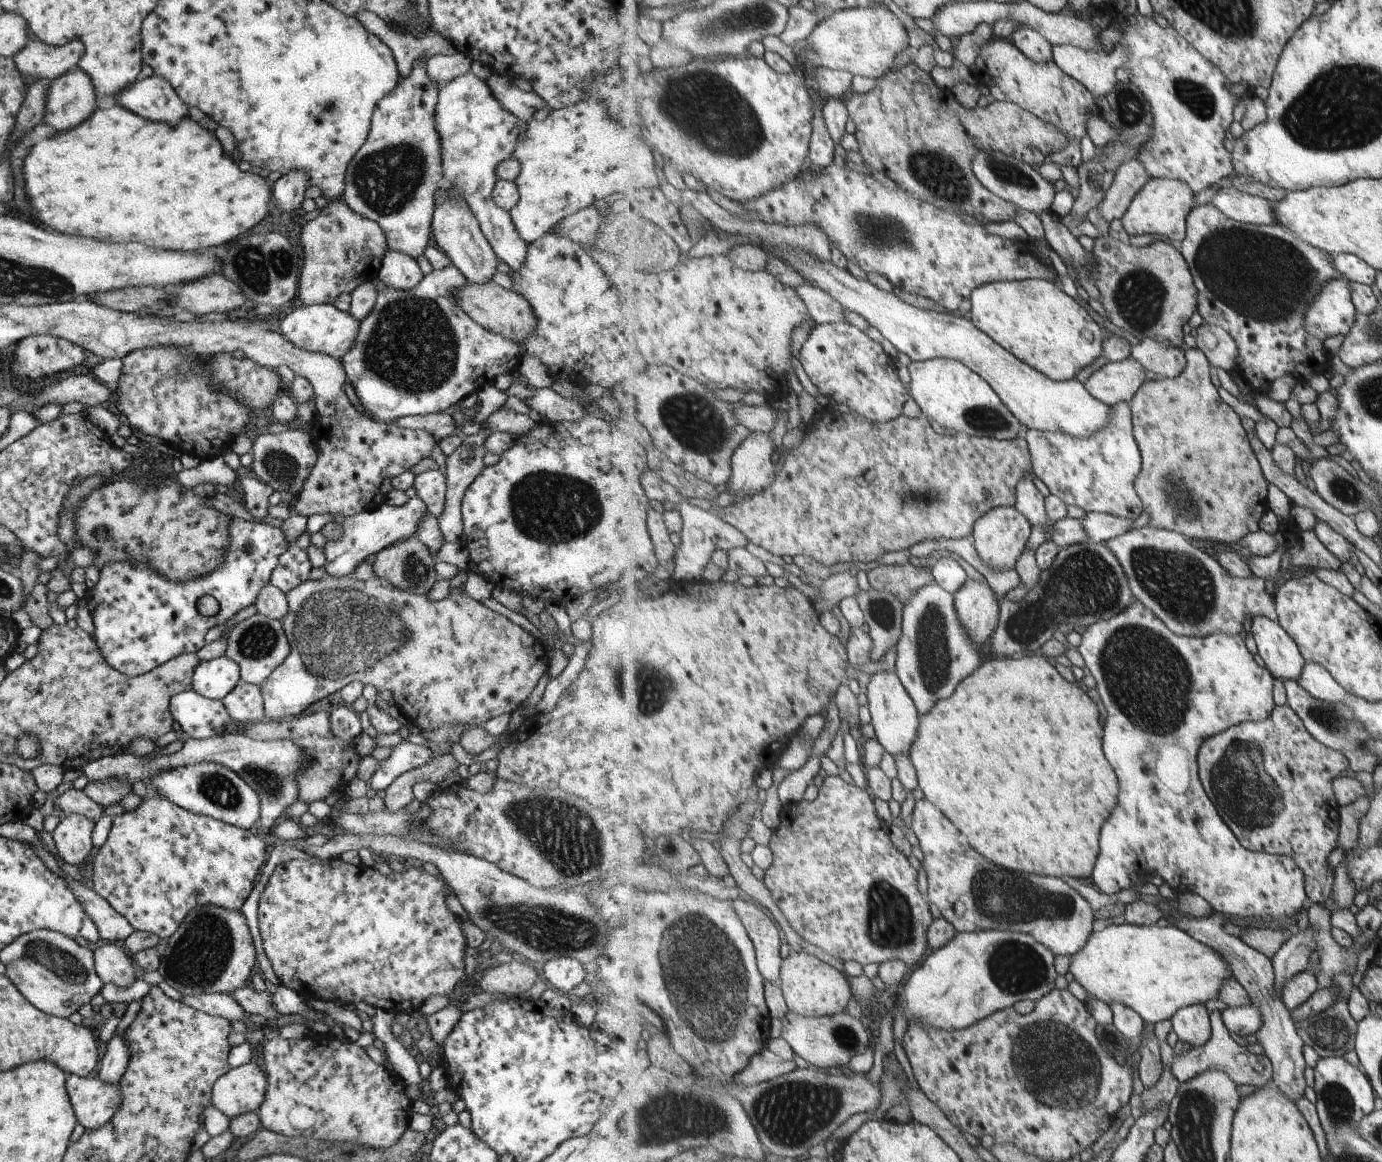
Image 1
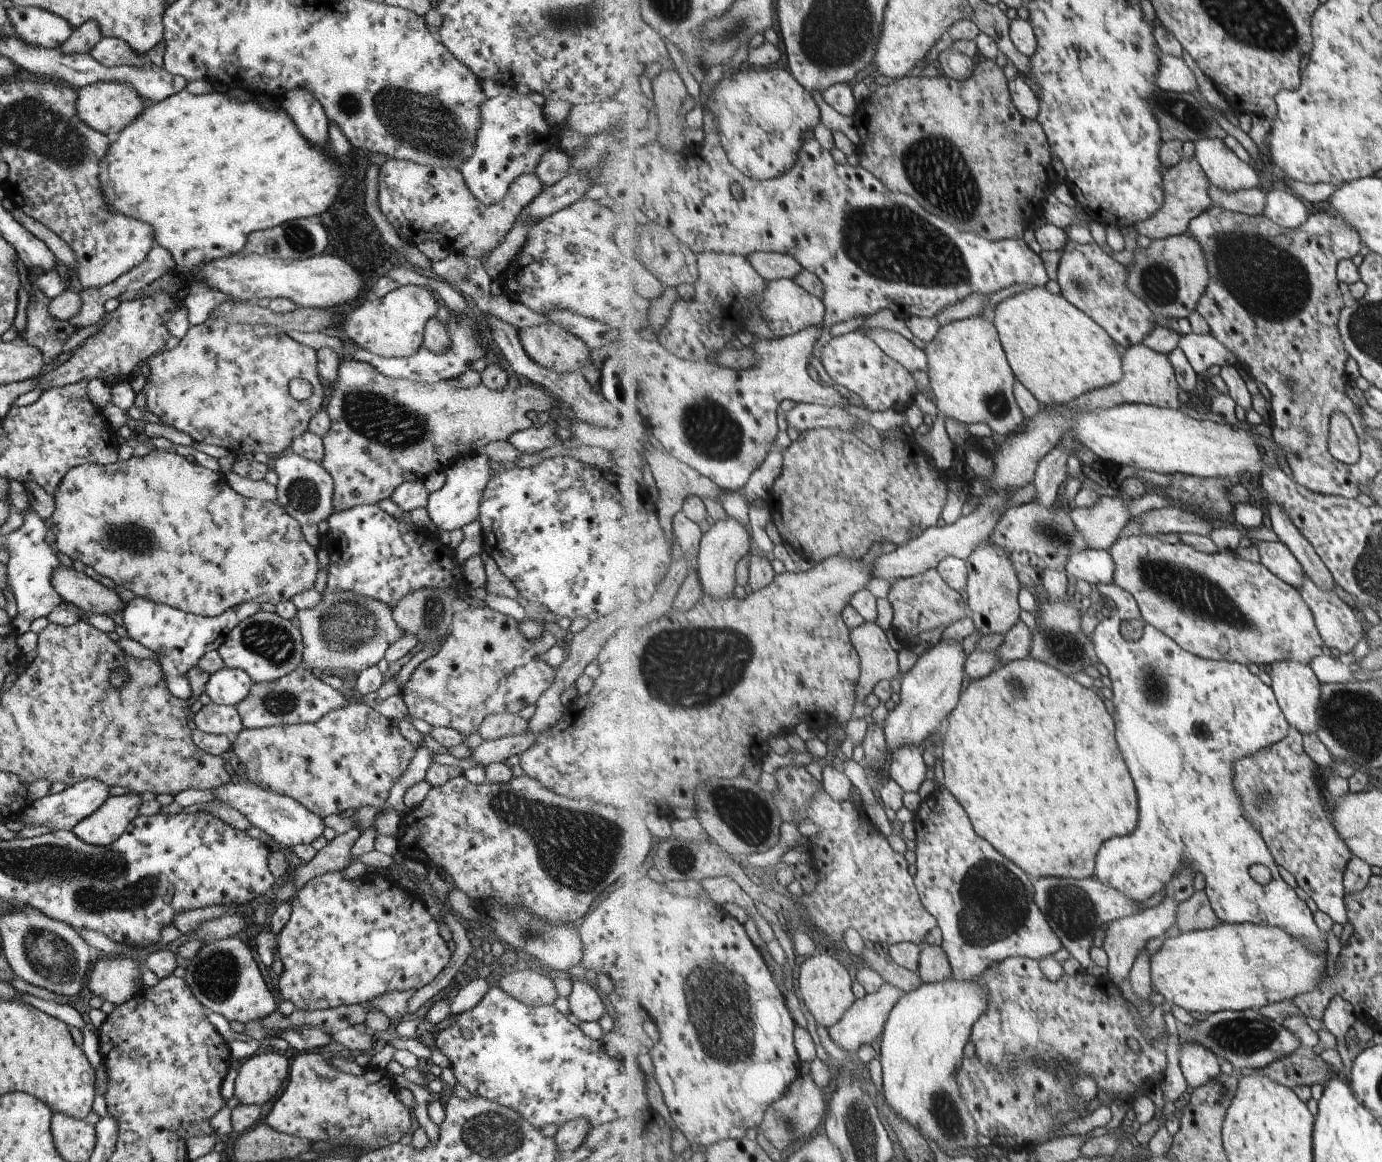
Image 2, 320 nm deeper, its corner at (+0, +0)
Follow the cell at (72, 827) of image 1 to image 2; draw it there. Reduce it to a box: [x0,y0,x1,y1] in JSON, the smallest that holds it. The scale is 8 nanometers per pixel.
[70,793,142,846]

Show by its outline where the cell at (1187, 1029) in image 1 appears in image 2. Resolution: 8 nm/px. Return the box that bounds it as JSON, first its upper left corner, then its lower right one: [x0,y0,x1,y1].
[1180,1043,1222,1090]

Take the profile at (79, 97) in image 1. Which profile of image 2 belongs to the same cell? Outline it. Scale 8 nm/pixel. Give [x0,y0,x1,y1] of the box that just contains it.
[76,81,149,142]

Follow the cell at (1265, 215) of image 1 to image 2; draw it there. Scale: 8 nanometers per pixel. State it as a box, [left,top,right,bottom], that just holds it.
[1264,188,1310,228]

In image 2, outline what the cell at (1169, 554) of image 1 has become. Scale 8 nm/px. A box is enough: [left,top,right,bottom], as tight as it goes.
[1110,534,1324,668]

